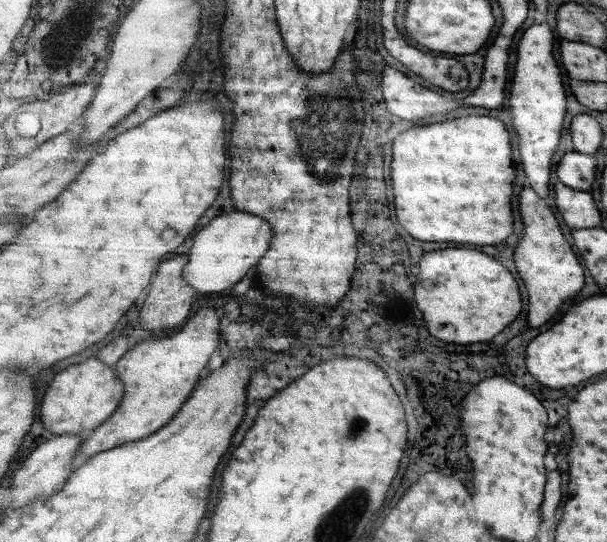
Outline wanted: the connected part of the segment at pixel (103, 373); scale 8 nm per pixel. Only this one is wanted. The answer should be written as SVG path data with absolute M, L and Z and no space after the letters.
M91 357L61 372L47 392L43 402L43 424L55 436L63 434L83 434L94 431L120 408L124 401L126 384L117 374L116 367L105 364L99 357Z

